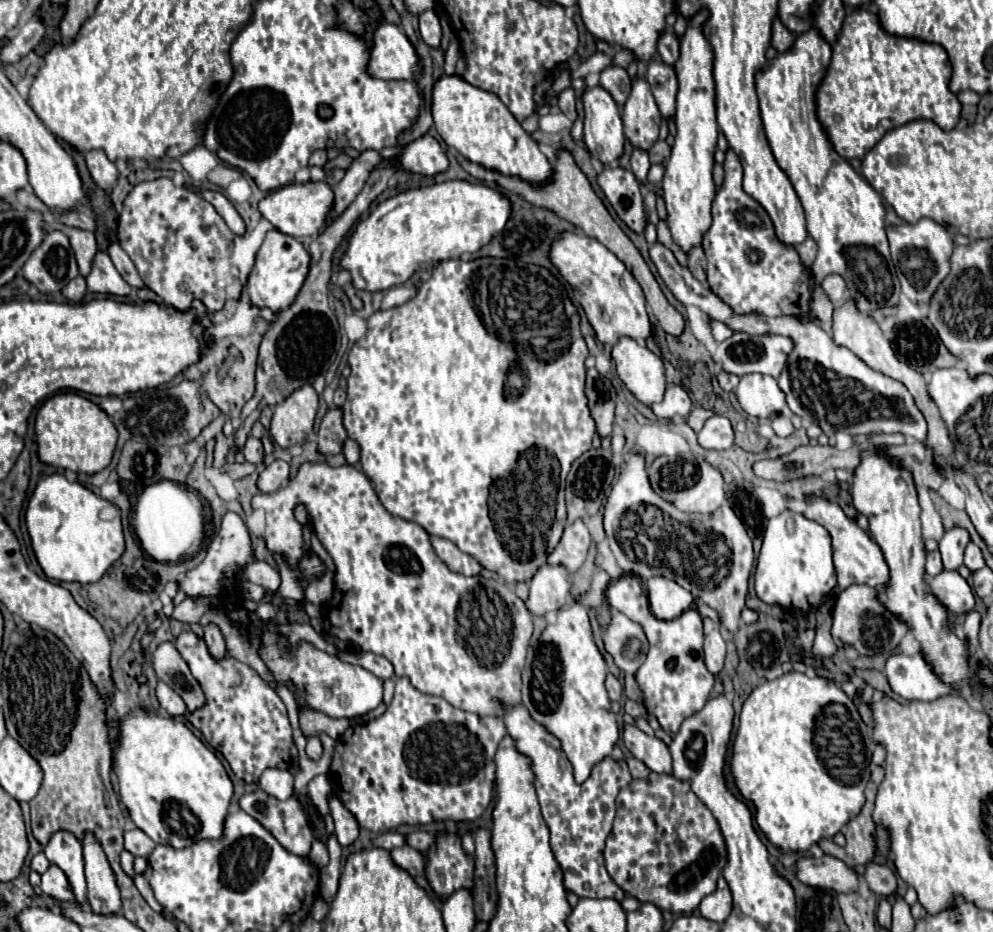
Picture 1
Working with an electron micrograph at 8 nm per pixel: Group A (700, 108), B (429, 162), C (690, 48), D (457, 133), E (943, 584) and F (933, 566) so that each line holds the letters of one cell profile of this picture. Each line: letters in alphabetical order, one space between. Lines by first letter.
A C
B
D
E
F

